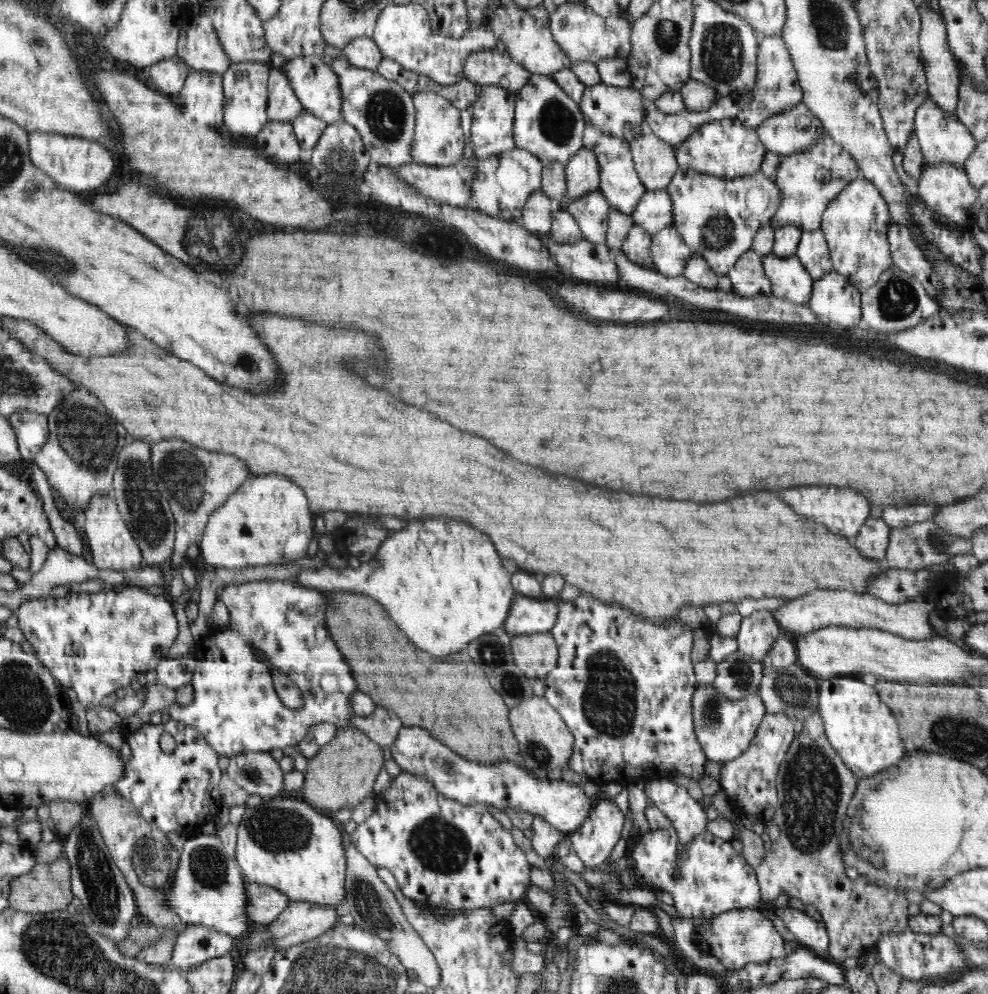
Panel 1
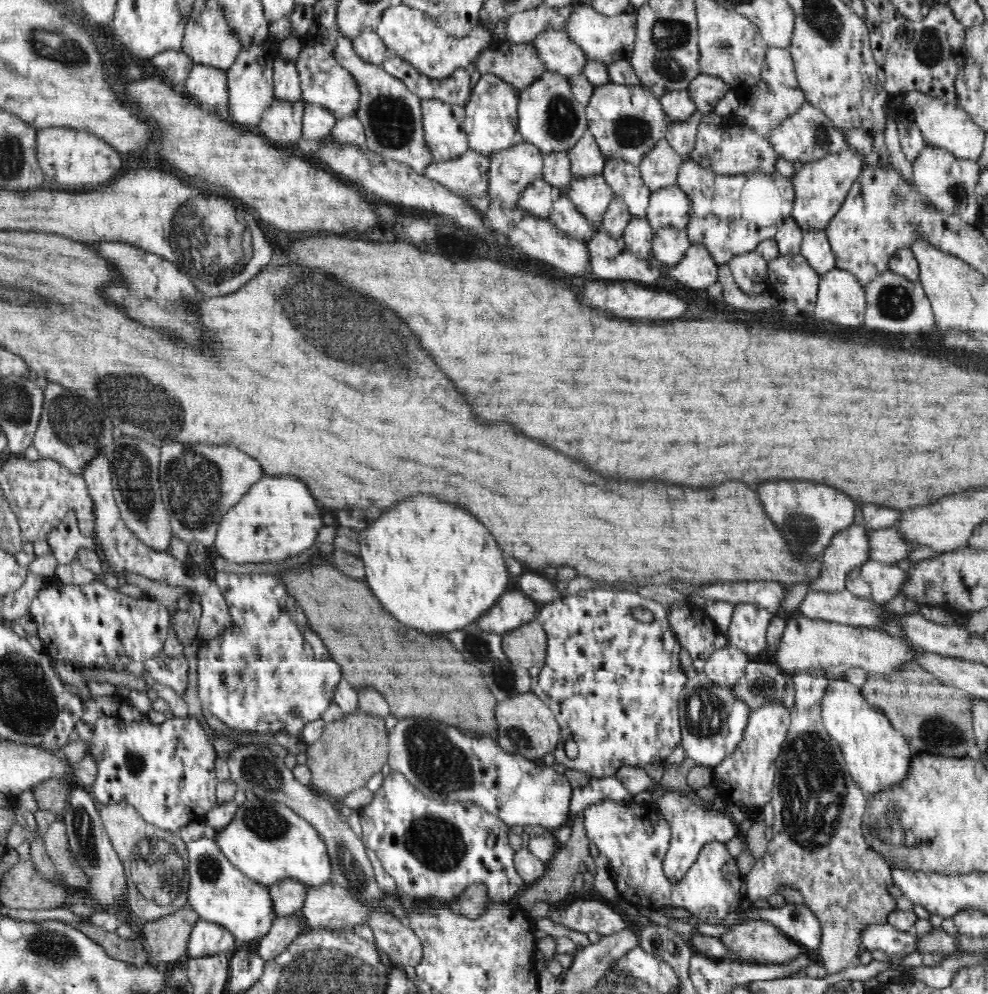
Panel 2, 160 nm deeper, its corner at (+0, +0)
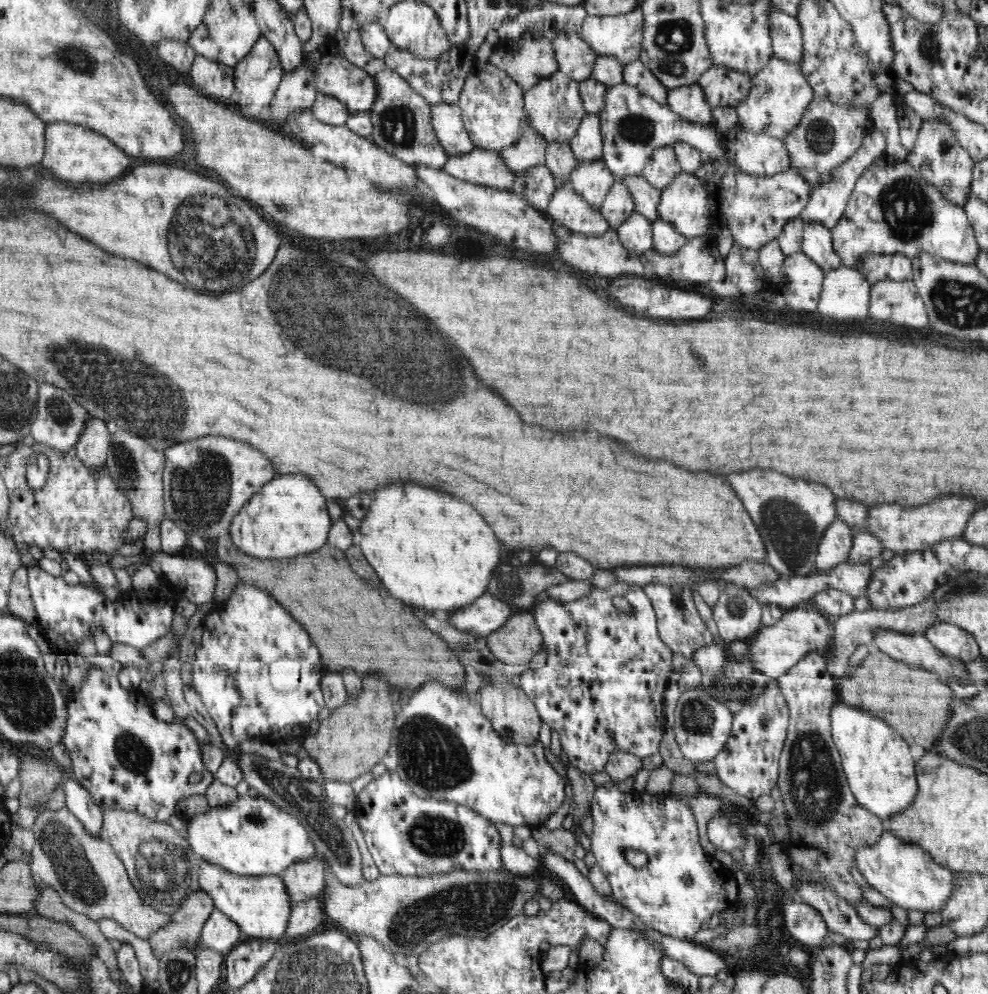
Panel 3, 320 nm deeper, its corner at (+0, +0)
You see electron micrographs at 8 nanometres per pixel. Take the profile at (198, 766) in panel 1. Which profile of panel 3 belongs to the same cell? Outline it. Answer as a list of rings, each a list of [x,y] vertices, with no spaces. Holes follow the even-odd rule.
[[[91,664],[91,669],[88,672],[80,690],[71,693],[67,699],[67,717],[66,717],[66,730],[63,736],[63,744],[66,751],[70,754],[72,760],[74,776],[76,780],[92,795],[92,798],[98,803],[98,806],[103,810],[114,810],[116,808],[127,810],[128,812],[140,812],[140,815],[152,821],[168,820],[174,810],[176,810],[176,800],[188,798],[192,794],[206,794],[211,782],[214,780],[215,775],[206,766],[203,765],[202,757],[202,743],[199,737],[202,732],[198,732],[193,724],[189,723],[174,723],[174,722],[160,722],[152,713],[152,701],[150,694],[141,695],[139,691],[126,690],[120,685],[117,676],[110,676],[106,674],[100,666]]]

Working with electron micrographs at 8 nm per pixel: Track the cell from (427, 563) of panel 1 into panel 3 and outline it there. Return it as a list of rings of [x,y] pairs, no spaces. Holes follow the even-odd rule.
[[[388,486],[372,500],[356,536],[363,555],[374,567],[381,587],[409,612],[422,609],[454,614],[487,592],[488,581],[502,558],[502,543],[484,518],[466,502],[424,486]]]

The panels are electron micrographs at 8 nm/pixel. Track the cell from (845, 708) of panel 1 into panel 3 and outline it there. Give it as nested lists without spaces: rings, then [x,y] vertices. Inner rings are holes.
[[[838,695],[829,708],[831,735],[855,799],[883,821],[909,806],[917,792],[916,761],[896,730],[875,715],[850,708]]]

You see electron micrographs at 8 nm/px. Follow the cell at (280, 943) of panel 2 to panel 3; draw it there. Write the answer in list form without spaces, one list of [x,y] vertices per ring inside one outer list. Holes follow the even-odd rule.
[[[317,898],[304,901],[295,907],[289,917],[289,924],[285,934],[280,936],[281,943],[284,943],[287,938],[302,938],[308,934],[316,932],[316,928],[324,923],[325,915],[322,914],[320,901]]]

